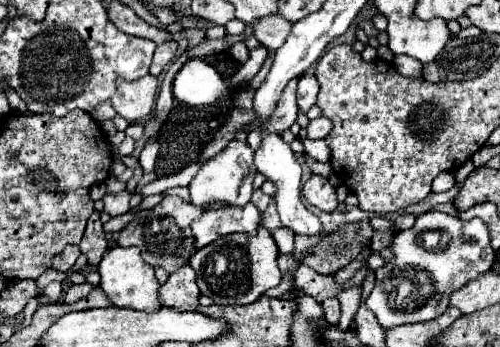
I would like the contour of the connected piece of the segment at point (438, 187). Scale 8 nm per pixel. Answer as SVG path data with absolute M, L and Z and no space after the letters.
M442 173L438 175L432 182L432 191L435 193L441 193L448 191L448 189L454 186L454 173Z

